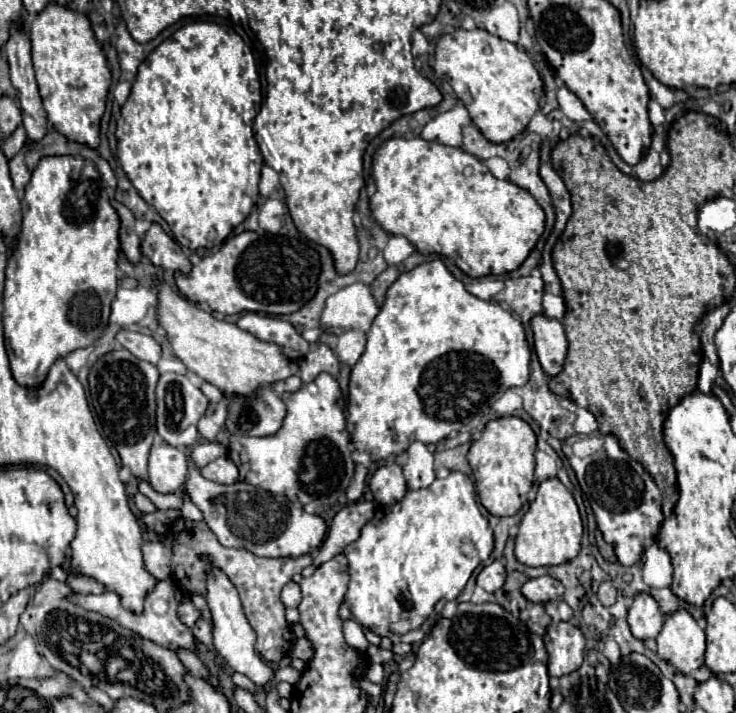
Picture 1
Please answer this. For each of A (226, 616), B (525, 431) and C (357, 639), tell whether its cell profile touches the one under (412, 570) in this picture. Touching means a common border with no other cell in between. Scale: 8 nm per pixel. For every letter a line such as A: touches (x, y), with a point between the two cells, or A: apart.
A: apart
B: touches (475, 493)
C: touches (357, 622)

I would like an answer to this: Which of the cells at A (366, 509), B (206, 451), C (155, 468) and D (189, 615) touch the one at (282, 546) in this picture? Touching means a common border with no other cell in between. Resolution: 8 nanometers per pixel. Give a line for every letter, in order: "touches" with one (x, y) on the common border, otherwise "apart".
A: touches (324, 539)
B: touches (194, 462)
C: touches (187, 471)
D: apart

